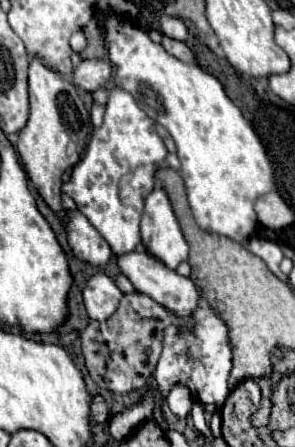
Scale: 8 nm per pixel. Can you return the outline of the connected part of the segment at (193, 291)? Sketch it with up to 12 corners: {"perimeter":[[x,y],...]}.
{"perimeter":[[149,253],[119,257],[139,293],[191,317],[199,293],[189,277]]}

